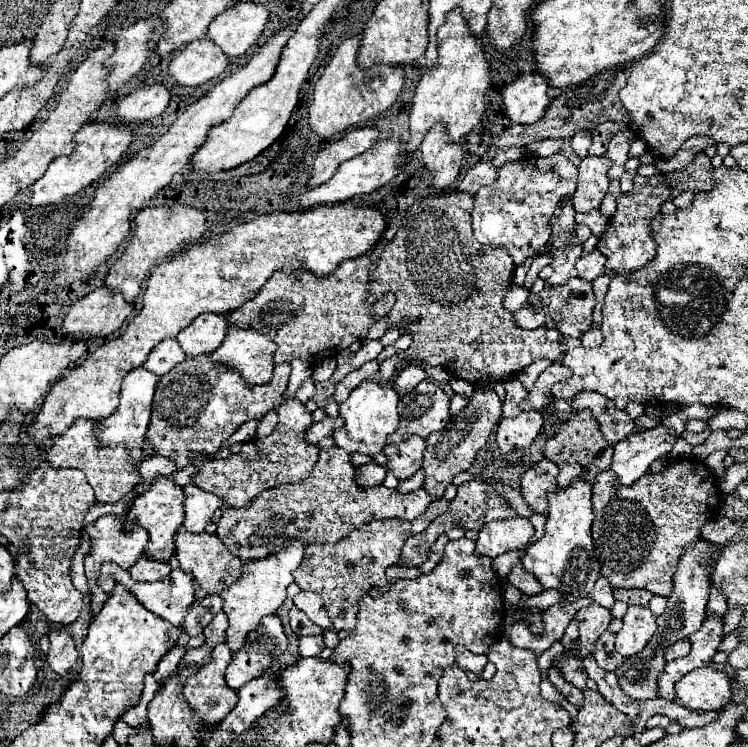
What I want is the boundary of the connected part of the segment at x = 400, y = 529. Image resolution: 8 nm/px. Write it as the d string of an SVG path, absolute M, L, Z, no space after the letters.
M441 498L441 500L431 502L431 506L419 518L415 518L411 522L397 520L397 518L393 518L393 520L375 520L371 524L365 524L359 530L353 530L347 538L339 540L337 544L311 544L311 546L307 546L305 548L305 558L303 558L301 566L297 568L297 584L299 584L299 588L301 590L313 590L323 598L325 607L329 611L328 616L333 622L333 630L353 630L355 622L357 622L359 598L367 596L373 588L379 588L381 594L385 594L389 590L389 584L385 580L385 570L399 562L399 554L401 554L401 548L403 548L405 540L409 536L413 536L413 534L423 532L431 524L431 520L437 518L439 514L443 514L447 508L449 508L449 500Z

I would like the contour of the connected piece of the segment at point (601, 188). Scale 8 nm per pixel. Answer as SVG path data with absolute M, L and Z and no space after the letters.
M587 156L579 164L577 190L573 194L573 208L577 212L591 212L599 208L603 196L609 188L609 158L607 156Z

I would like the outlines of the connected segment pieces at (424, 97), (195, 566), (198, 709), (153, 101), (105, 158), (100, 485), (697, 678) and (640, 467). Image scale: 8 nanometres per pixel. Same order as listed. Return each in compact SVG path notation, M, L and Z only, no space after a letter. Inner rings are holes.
M459 10L447 14L445 24L437 30L437 42L437 66L419 80L413 96L413 106L409 114L409 140L405 144L407 152L415 152L429 128L437 122L443 122L447 126L447 134L453 142L459 142L475 128L475 124L483 116L485 90L489 86L489 66L477 38L469 34L469 28Z
M183 526L177 530L175 534L175 556L181 564L181 570L187 574L193 574L195 584L205 590L207 594L221 594L227 586L235 584L239 580L239 574L243 572L241 566L245 566L245 562L233 554L229 554L229 550L225 548L225 544L215 536L215 534L191 534L187 532Z
M219 644L213 650L213 660L193 672L183 688L183 696L193 714L207 726L221 722L237 702L237 692L225 684L225 668L231 662L231 650Z
M163 84L143 86L117 102L117 118L125 124L147 122L169 104L169 90Z
M87 124L75 134L75 150L69 156L55 158L47 172L35 180L31 188L31 208L35 206L45 206L47 202L61 202L67 196L73 196L81 192L83 188L91 186L97 182L107 168L115 166L121 158L121 154L127 150L131 144L133 136L127 126L117 126L117 124Z
M77 420L65 434L61 434L53 440L53 446L47 452L47 462L49 462L49 466L55 466L55 468L71 466L71 468L83 470L87 474L91 488L95 490L95 498L99 502L115 504L127 492L131 492L135 488L135 484L139 484L141 478L137 474L137 468L131 466L131 456L129 456L127 448L125 446L99 448L97 440L93 436L93 428L95 428L93 420Z
M713 666L693 670L675 684L677 700L695 712L721 710L731 698L729 676Z
M663 426L635 432L623 442L613 444L615 452L611 460L611 470L617 474L617 480L623 486L631 486L649 470L653 460L671 452L675 440L677 438L671 436Z

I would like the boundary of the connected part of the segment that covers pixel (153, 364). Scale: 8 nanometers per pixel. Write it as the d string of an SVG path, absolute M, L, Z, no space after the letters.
M165 338L161 344L157 344L151 350L151 354L149 354L149 358L143 366L145 366L145 370L149 370L153 374L163 376L183 360L185 360L185 352L179 348L177 340L175 338Z

